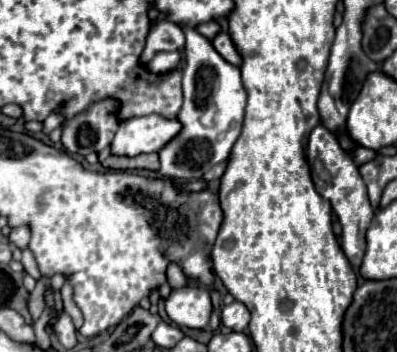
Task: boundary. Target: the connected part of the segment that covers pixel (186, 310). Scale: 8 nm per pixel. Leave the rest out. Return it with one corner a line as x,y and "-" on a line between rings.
186,286
180,290
172,290
166,300
166,314
172,322
186,328
206,328
212,314
212,300
206,288

